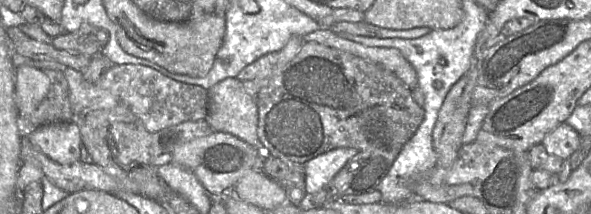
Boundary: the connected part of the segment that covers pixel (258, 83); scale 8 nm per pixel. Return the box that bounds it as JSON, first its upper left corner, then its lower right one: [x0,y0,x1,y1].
[206,37,303,149]

